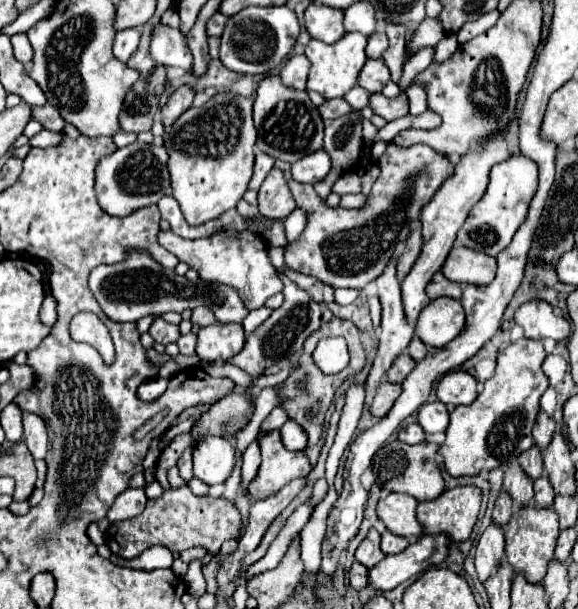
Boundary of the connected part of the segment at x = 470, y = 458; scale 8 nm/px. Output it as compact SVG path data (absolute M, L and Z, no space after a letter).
M520 338L498 352L496 374L484 382L484 390L470 406L456 406L450 412L446 440L440 446L444 466L452 476L478 476L482 470L494 470L510 464L524 450L530 450L532 426L538 418L540 396L548 390L548 376L542 372L546 358L542 340Z

